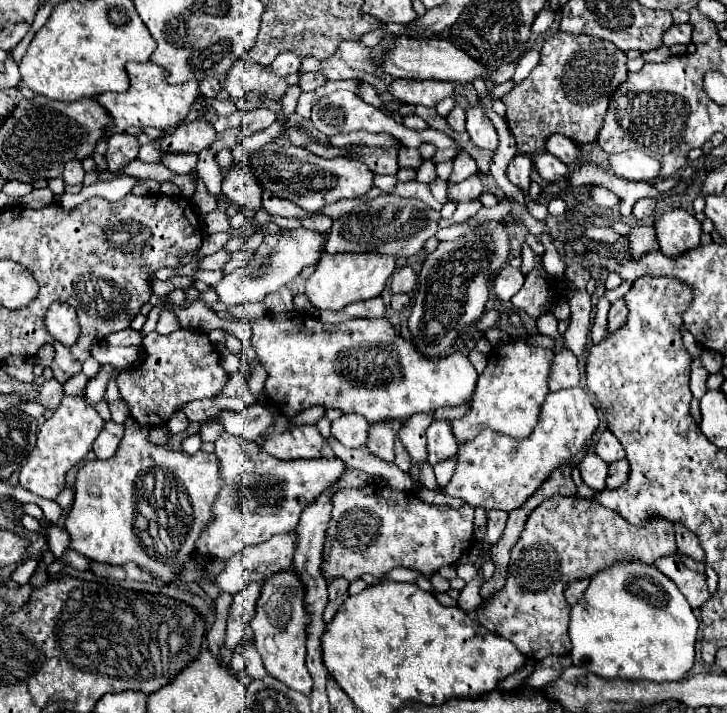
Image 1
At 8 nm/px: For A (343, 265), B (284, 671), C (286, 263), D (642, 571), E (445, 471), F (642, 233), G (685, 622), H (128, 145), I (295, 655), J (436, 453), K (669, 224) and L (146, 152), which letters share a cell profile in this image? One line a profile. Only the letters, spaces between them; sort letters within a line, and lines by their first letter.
A
B I
C
D G
E
F
H
J
K
L

